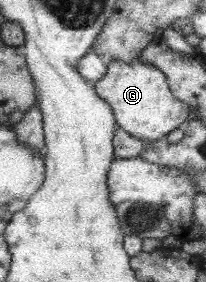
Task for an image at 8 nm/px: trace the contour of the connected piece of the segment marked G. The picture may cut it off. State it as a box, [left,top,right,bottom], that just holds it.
[92,58,189,142]

